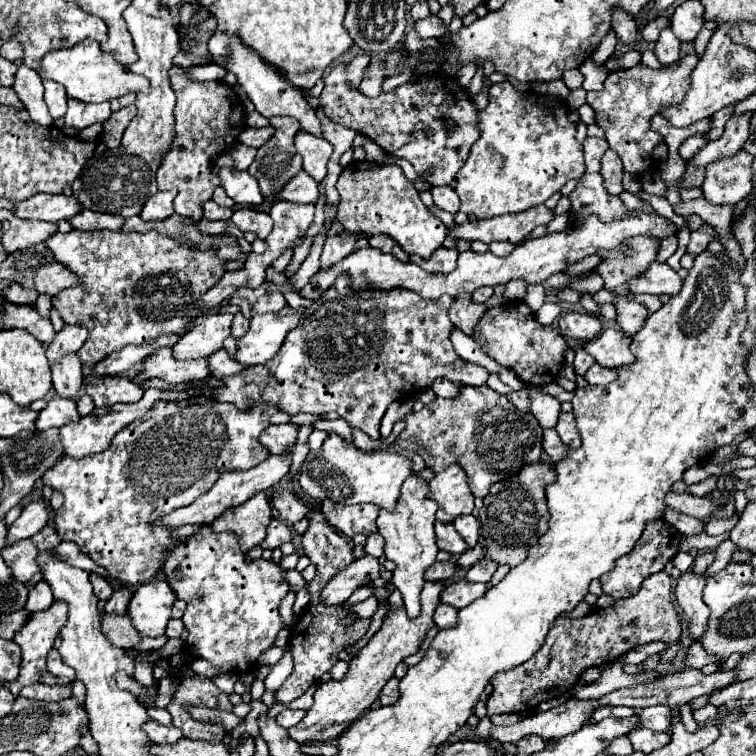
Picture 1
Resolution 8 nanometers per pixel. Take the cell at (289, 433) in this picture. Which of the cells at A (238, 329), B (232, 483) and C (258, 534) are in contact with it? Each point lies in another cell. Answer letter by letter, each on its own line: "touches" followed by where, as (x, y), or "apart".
A: apart
B: touches (280, 453)
C: apart

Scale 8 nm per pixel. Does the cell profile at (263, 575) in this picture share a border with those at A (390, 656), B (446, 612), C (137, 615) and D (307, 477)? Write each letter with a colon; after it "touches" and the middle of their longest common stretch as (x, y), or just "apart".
A: apart
B: apart
C: touches (170, 586)
D: apart

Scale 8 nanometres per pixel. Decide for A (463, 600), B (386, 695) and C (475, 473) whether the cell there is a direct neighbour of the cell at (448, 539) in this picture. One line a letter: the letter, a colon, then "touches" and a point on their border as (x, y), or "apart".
A: apart
B: apart
C: apart

